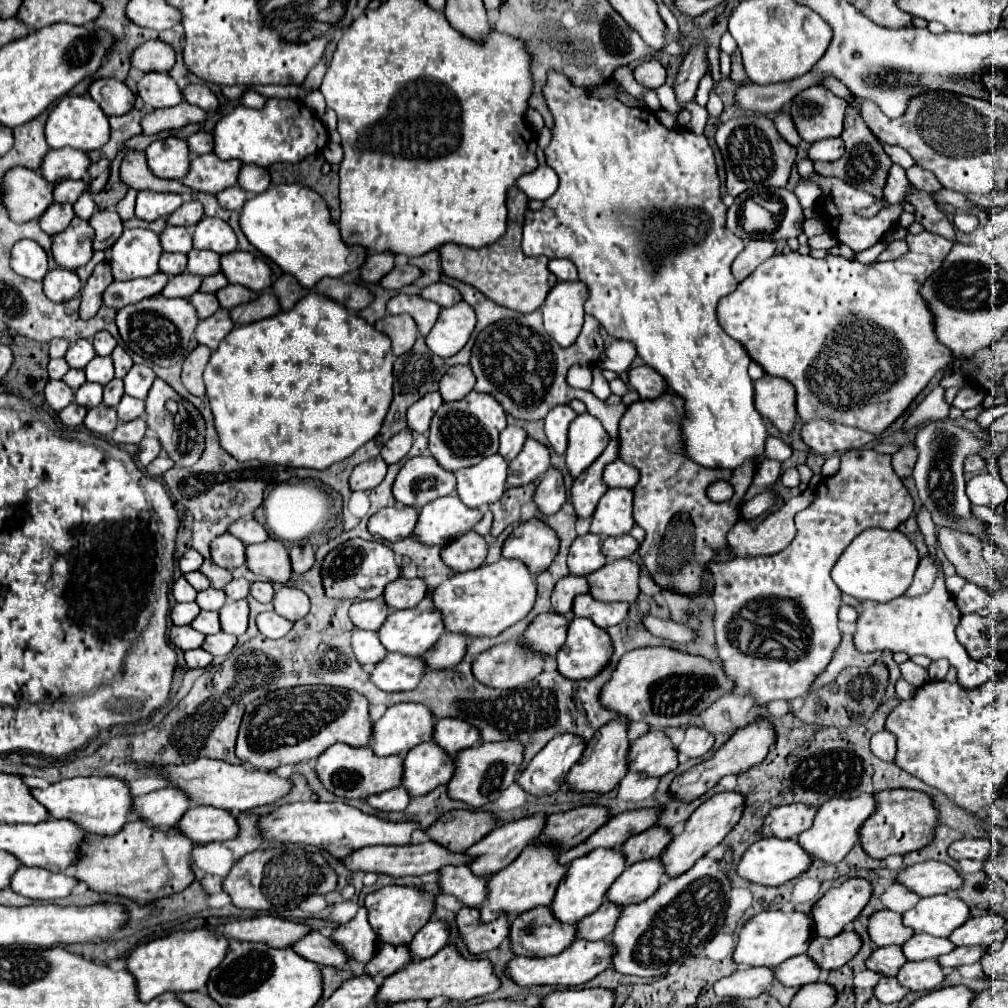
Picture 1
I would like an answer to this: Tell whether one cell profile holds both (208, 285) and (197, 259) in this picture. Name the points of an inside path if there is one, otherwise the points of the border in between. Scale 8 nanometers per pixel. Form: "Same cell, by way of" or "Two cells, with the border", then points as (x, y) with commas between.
Two cells, with the border (203, 279), (206, 276), (212, 276), (212, 274), (219, 274), (221, 271)

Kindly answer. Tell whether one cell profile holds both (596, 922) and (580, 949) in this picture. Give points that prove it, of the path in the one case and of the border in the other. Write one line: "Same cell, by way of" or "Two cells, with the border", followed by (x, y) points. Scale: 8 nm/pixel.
Two cells, with the border (575, 939), (589, 940), (592, 942), (600, 940), (609, 941)

